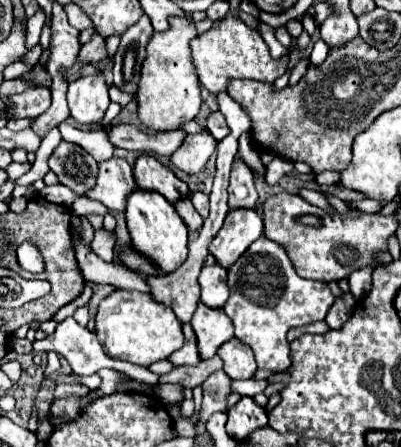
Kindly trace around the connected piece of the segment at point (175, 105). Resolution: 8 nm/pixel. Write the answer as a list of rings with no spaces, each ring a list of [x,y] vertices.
[[[170,17],[168,23],[170,29],[164,33],[154,33],[146,45],[142,77],[136,93],[140,121],[156,131],[172,131],[178,125],[192,121],[202,105],[200,83],[192,73],[192,57],[188,53],[190,41],[198,35],[198,31],[186,17]]]

